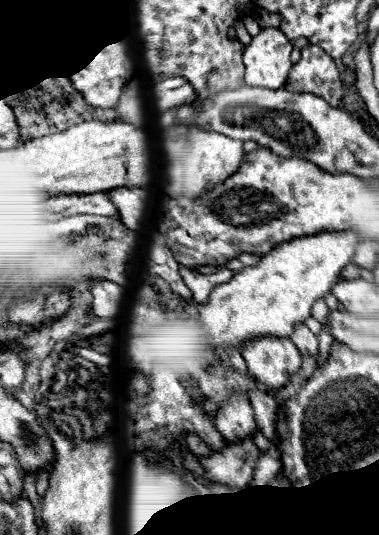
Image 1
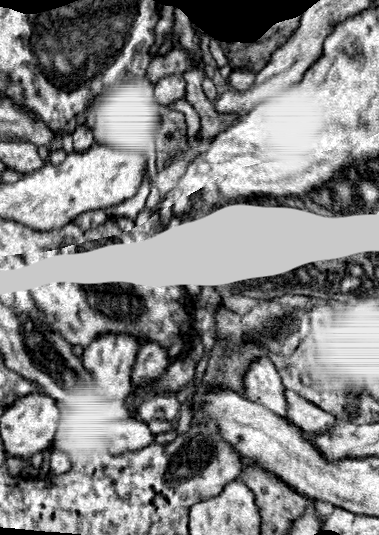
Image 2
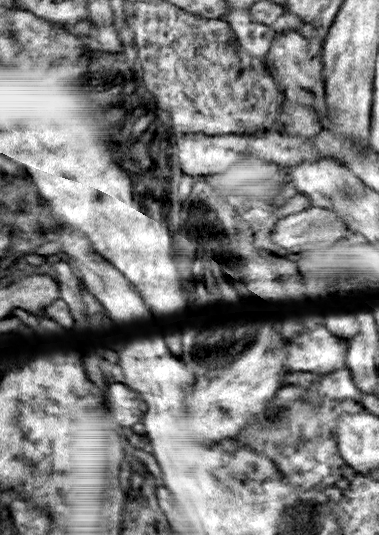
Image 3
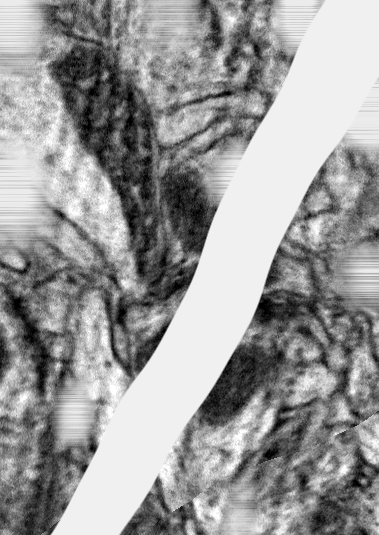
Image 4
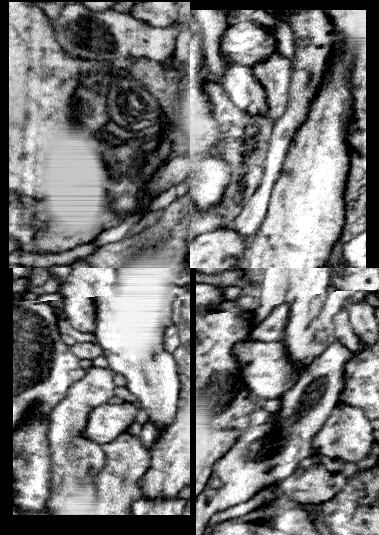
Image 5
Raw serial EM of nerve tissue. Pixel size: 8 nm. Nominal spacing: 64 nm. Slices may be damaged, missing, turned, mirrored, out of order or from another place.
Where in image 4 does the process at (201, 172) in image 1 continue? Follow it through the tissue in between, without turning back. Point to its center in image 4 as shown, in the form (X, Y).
(300, 386)

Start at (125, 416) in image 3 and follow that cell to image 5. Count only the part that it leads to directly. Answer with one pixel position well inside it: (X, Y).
(105, 424)

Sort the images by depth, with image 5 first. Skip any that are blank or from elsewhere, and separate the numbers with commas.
5, 1, 2, 4, 3

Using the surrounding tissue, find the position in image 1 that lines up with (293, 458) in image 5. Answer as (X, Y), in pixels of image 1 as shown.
(298, 100)

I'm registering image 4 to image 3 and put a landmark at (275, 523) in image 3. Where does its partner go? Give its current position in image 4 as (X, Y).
(297, 525)

